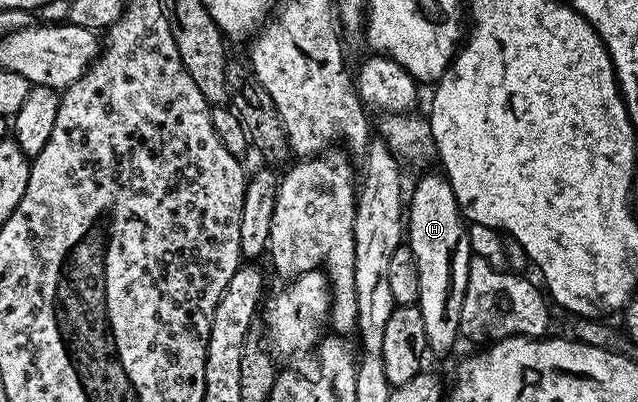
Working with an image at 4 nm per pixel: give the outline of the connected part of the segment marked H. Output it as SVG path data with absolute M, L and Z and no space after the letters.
M440 174L440 176L424 176L416 184L416 189L411 189L410 199L406 204L406 243L410 246L410 250L414 250L414 258L418 261L418 290L420 291L420 298L418 307L422 314L422 322L426 326L426 338L428 339L428 347L434 353L448 352L455 346L456 340L461 339L460 334L460 319L462 318L462 298L466 298L466 278L468 277L468 267L472 261L473 253L471 244L468 241L468 229L466 227L466 220L461 215L460 203L456 200L456 195L452 189L452 183L447 178L447 175Z

